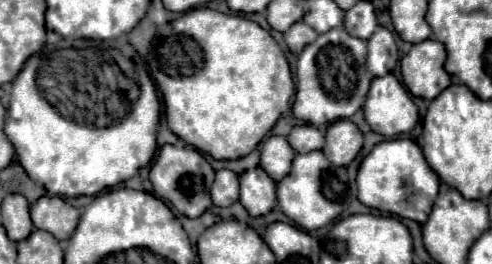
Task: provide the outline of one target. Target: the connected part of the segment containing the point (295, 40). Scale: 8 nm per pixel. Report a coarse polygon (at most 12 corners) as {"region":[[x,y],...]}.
{"region":[[305,22],[285,32],[285,44],[299,54],[319,34]]}

